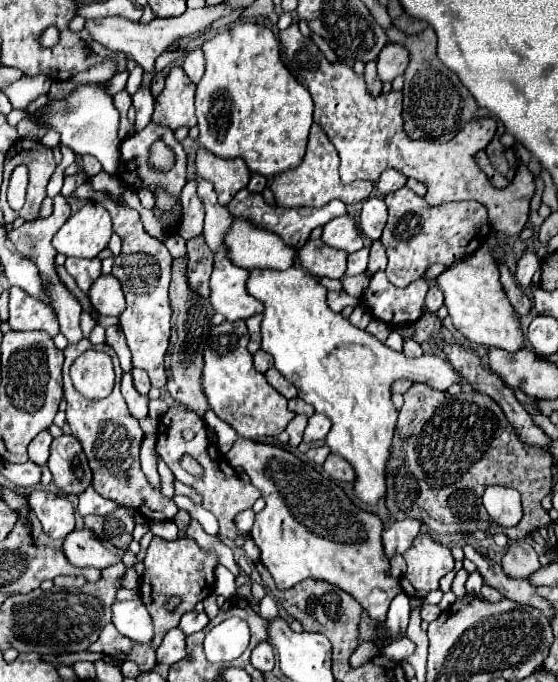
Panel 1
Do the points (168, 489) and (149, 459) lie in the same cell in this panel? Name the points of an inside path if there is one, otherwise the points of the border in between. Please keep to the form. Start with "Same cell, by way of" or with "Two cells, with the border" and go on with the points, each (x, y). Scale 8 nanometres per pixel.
Two cells, with the border (159, 457), (158, 472), (160, 475), (161, 489)

